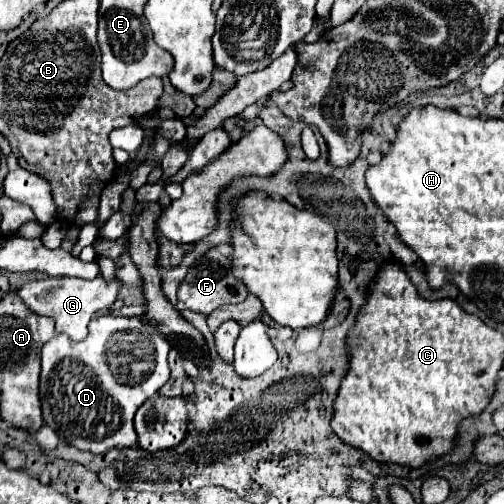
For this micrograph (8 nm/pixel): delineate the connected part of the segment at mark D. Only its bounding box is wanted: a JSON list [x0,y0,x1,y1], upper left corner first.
[40,315,170,453]

